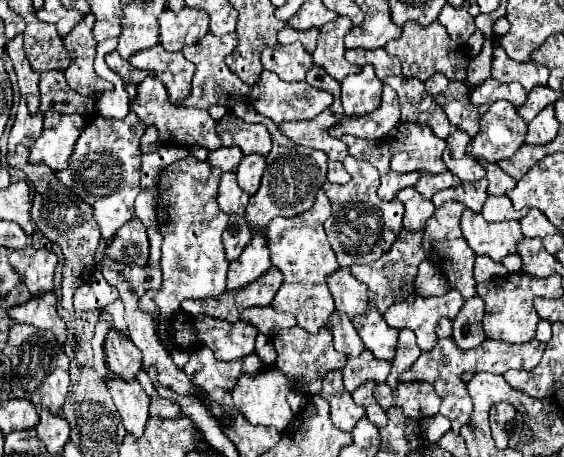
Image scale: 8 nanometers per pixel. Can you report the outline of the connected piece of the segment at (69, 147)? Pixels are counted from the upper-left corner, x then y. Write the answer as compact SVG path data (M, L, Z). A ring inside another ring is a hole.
M47 112L43 134L31 146L31 162L47 162L51 170L63 170L85 126L81 114Z

